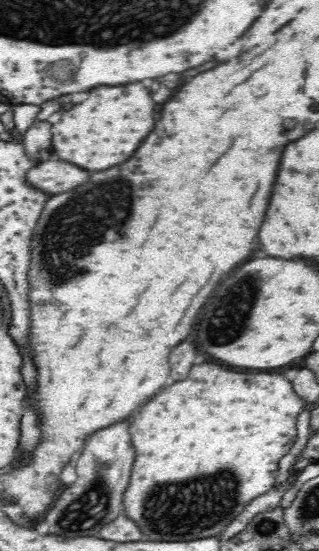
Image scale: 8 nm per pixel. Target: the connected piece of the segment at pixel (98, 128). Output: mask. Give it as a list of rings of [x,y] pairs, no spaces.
[[[136,82],[128,86],[100,86],[88,92],[88,98],[80,104],[74,104],[70,110],[60,114],[60,120],[52,126],[54,152],[72,164],[82,168],[100,170],[110,168],[120,162],[126,162],[132,156],[142,140],[154,130],[156,102],[150,96],[150,90]]]

